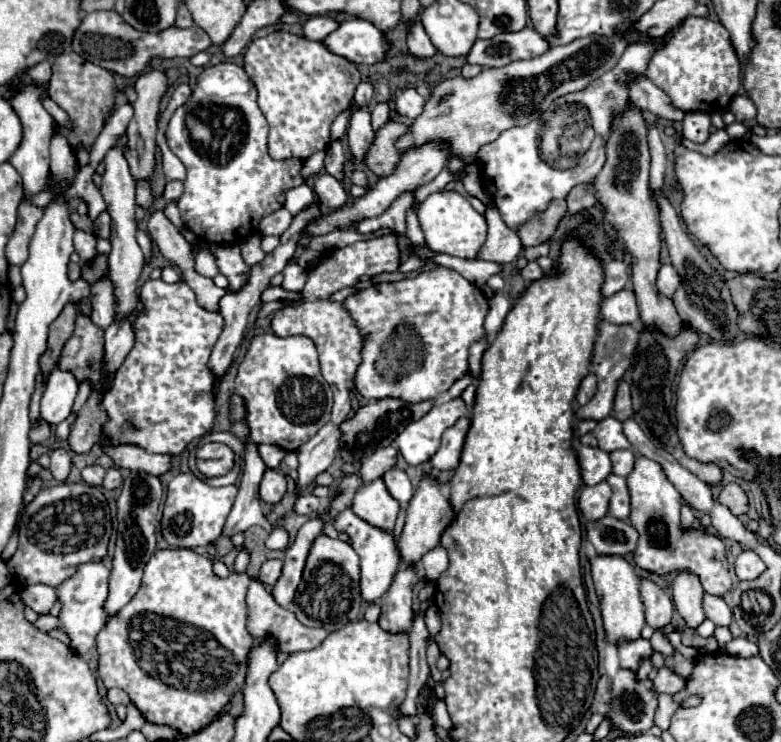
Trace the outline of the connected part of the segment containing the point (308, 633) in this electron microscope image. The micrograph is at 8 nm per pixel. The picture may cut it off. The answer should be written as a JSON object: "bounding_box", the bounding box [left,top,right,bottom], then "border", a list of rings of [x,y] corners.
{"bounding_box":[246,580,328,654],"border":[[[258,580],[250,582],[248,596],[246,596],[246,606],[248,606],[248,632],[254,640],[254,646],[260,644],[260,640],[264,640],[264,636],[276,636],[276,640],[280,640],[280,652],[292,654],[292,652],[300,652],[300,650],[312,650],[328,636],[328,632],[324,628],[308,628],[308,626],[300,624],[296,620],[294,612],[278,606],[274,602],[272,594]]]}

